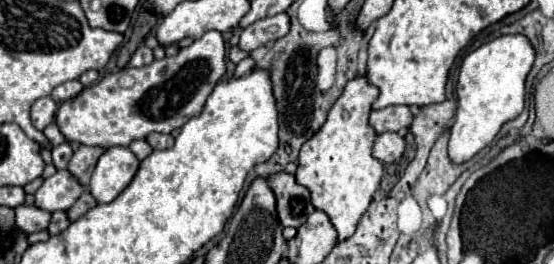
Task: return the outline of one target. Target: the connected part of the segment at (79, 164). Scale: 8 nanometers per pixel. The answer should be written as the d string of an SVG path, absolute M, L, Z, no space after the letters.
M79 146L73 154L73 158L69 160L69 166L67 170L71 172L71 176L81 184L81 186L87 186L89 184L89 178L91 178L91 172L97 164L97 158L103 154L103 148L97 148L97 146Z

